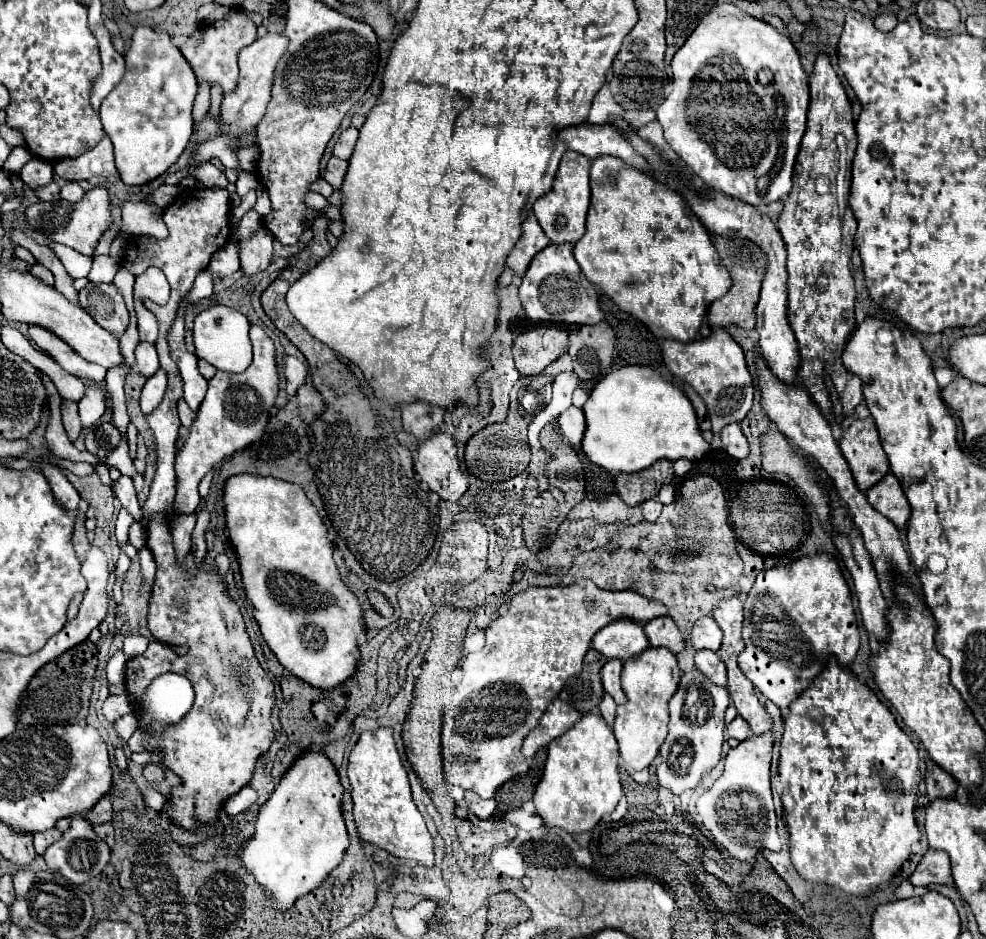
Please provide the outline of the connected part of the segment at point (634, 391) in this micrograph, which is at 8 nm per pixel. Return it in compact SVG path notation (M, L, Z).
M623 366L609 372L591 392L583 412L587 420L583 452L605 470L633 474L657 460L685 458L695 462L709 450L685 392L675 382L663 380L653 368Z

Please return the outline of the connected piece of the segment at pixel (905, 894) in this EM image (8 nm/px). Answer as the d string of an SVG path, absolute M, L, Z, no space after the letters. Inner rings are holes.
M903 880L901 886L897 888L897 898L911 898L911 896L921 896L929 892L929 888L919 888L919 886L913 886L909 880Z

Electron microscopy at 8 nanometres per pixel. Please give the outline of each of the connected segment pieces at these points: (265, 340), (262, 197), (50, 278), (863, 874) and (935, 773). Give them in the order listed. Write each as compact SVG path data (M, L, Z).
M251 326L251 342L253 342L253 362L245 372L231 374L217 370L217 374L209 380L209 390L199 406L197 418L187 436L187 444L179 450L179 458L175 458L175 470L179 474L175 510L179 510L179 514L195 512L201 500L197 484L203 478L203 474L213 470L225 458L233 456L237 450L255 444L267 428L271 408L275 406L275 398L279 394L277 356L273 340L265 334L261 326Z
M257 186L257 204L255 204L255 210L261 214L261 216L267 216L269 210L271 210L271 200L269 200L269 194L263 186Z
M35 263L30 267L30 273L43 281L48 286L54 285L54 276L52 272L40 263Z
M829 662L829 666L815 678L815 682L799 694L795 702L789 706L789 716L785 718L785 730L781 738L781 756L779 756L779 780L781 780L781 800L785 808L785 822L789 830L789 846L791 846L791 862L799 876L813 884L849 884L849 894L855 896L867 896L875 888L879 888L883 882L889 882L903 866L903 862L911 854L911 846L921 838L921 832L917 828L913 810L917 800L917 782L919 782L919 756L917 748L911 742L911 738L899 728L895 716L891 710L879 702L879 698L865 686L859 684L857 676L849 668L841 668L837 662Z
M927 758L925 764L929 768L929 772L925 776L925 786L927 786L929 800L941 798L941 796L953 796L955 790L957 790L955 778L949 772L945 772L939 764L935 764L931 758Z

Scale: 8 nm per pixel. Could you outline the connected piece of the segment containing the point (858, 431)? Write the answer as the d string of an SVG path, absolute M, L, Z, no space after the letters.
M873 418L855 420L845 430L839 446L861 492L867 492L889 472L889 460L881 448Z

